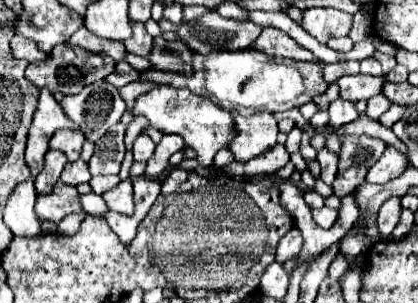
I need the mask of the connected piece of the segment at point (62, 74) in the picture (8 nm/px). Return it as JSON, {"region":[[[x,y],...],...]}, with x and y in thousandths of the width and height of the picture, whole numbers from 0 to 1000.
{"region":[[[151,149],[132,155],[108,201],[84,201],[65,221],[60,261],[69,261],[84,287],[112,287],[122,307],[175,314],[189,307],[203,281],[227,274],[232,261],[251,261],[270,228],[275,201],[251,182],[246,221],[222,221],[213,208],[218,175],[175,162],[175,188],[151,182]]]}

